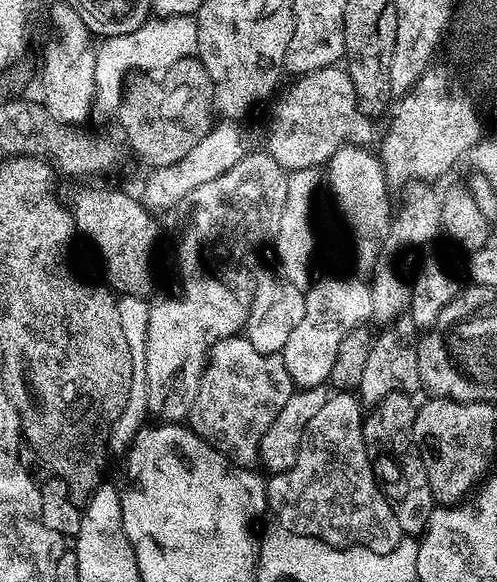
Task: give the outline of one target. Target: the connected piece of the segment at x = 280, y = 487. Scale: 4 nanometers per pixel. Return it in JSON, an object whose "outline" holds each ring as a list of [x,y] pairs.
{"outline":[[[352,392],[329,395],[326,406],[322,406],[322,410],[318,410],[318,414],[310,418],[307,430],[302,434],[294,466],[267,477],[268,508],[271,515],[300,524],[303,528],[340,524],[339,531],[353,536],[361,548],[369,548],[378,554],[390,554],[390,550],[394,550],[394,546],[398,546],[398,542],[405,539],[405,534],[390,502],[384,496],[384,489],[376,478],[376,472],[372,469],[364,441],[365,413],[360,410],[361,401]]]}

